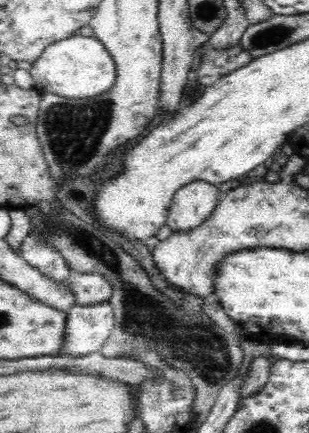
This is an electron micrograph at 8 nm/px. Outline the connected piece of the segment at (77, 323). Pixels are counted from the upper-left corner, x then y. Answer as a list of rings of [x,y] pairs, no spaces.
[[[110,302],[75,305],[67,311],[62,355],[79,357],[99,352],[115,325]]]

